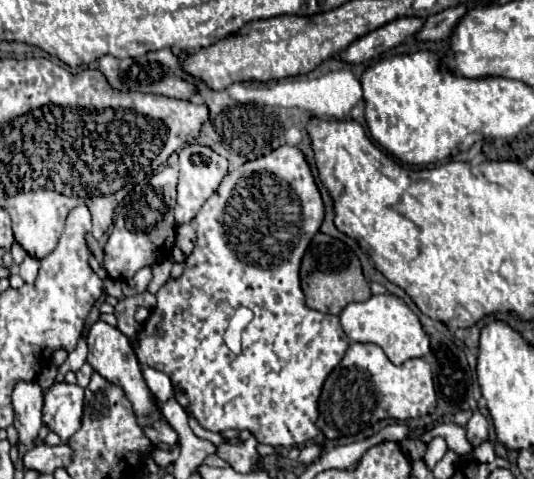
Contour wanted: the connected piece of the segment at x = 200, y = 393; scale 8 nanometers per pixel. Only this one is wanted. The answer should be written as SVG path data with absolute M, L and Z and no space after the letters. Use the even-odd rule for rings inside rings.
M282 145L270 155L234 169L202 205L194 221L198 225L198 237L186 259L184 273L178 279L168 279L158 289L156 307L136 333L134 351L138 361L140 365L154 367L172 379L176 387L176 401L188 409L204 429L214 433L222 433L226 429L248 429L258 443L274 447L302 447L320 433L316 419L322 385L350 345L340 319L336 315L308 309L300 287L302 255L324 221L324 203L304 153L298 147Z

